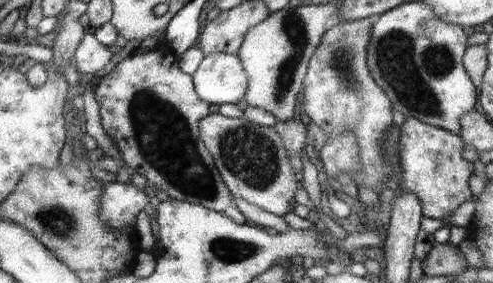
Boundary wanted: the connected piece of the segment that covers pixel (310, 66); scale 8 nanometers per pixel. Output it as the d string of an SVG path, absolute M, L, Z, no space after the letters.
M370 19L364 20L346 20L336 22L334 27L329 28L320 39L318 46L314 49L311 58L307 63L307 72L302 80L300 100L302 107L300 108L306 121L310 121L320 127L324 132L325 139L336 139L338 135L342 135L346 129L350 129L356 137L356 147L358 147L358 159L360 159L360 174L354 174L351 177L352 184L368 187L372 191L378 192L378 188L382 187L382 183L386 181L386 175L390 175L390 168L384 160L382 151L382 137L386 133L386 129L392 125L392 108L388 97L382 91L382 88L376 85L372 76L370 76L366 67L366 47L370 40L371 26Z

